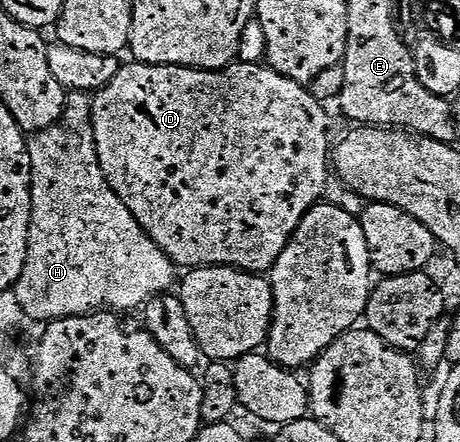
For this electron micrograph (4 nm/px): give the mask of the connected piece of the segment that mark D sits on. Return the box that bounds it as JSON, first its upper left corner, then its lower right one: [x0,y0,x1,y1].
[90,61,332,272]

